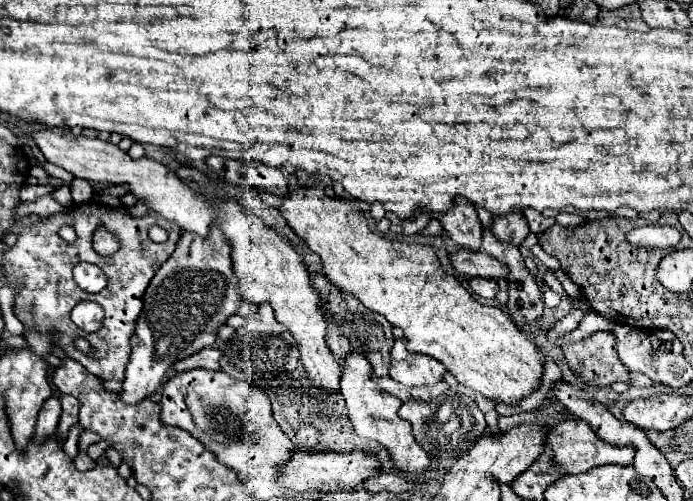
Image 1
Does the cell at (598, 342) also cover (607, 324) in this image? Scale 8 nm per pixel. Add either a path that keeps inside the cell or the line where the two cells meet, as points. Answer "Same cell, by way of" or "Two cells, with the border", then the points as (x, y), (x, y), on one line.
Two cells, with the border (561, 347), (566, 342), (576, 342), (576, 340), (581, 340), (590, 334), (594, 334), (594, 332), (613, 331)

